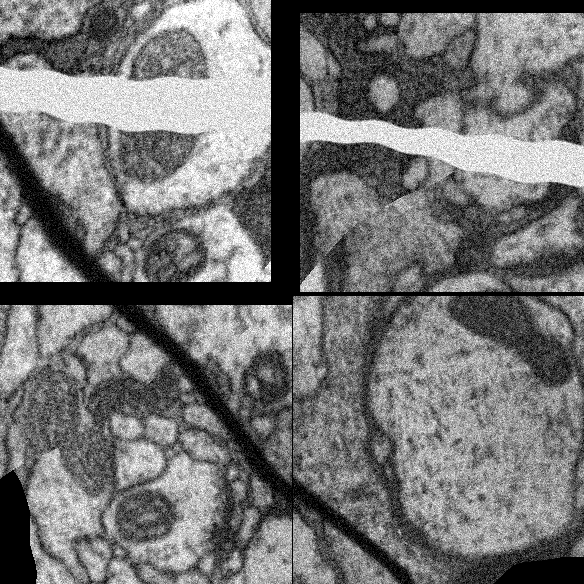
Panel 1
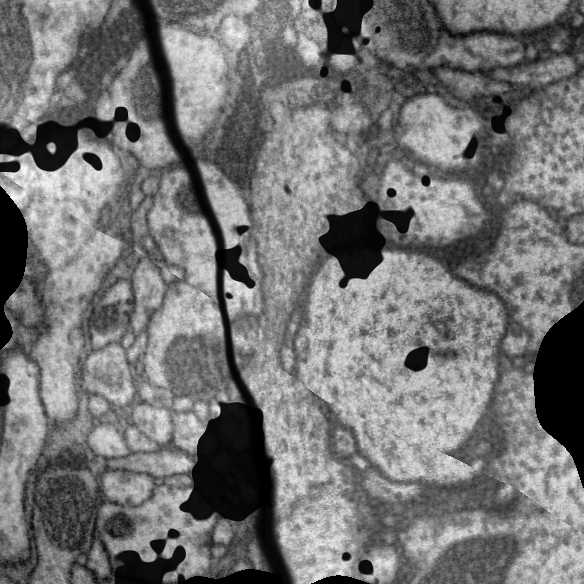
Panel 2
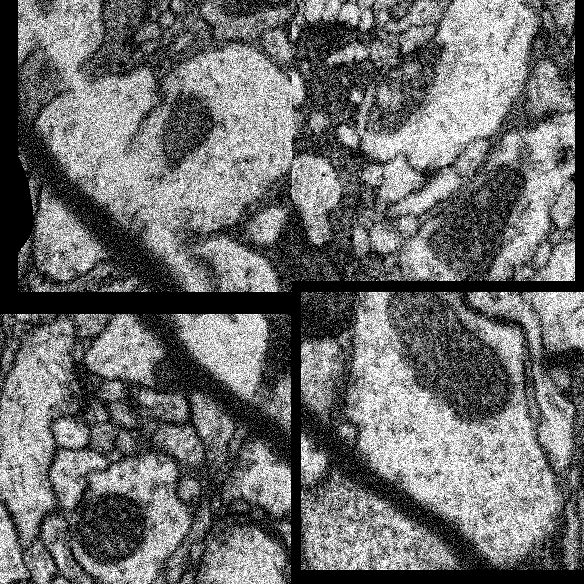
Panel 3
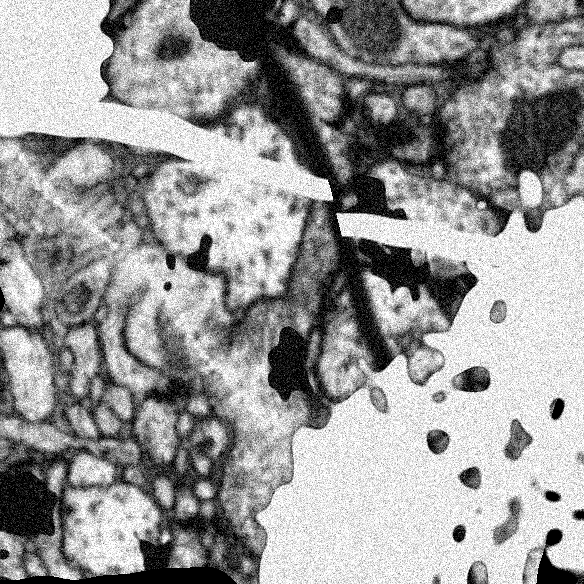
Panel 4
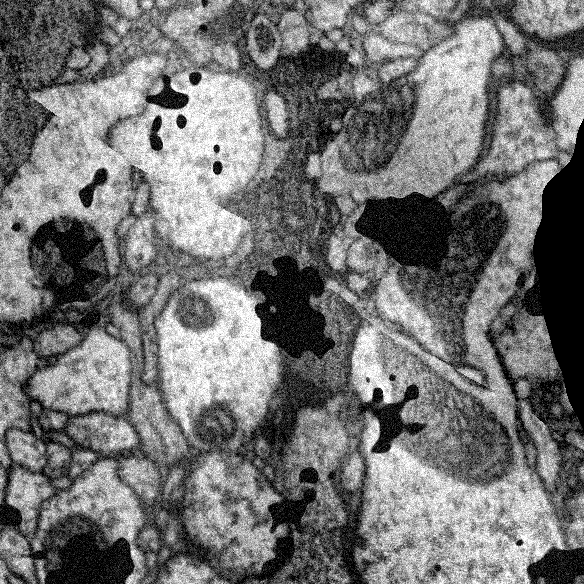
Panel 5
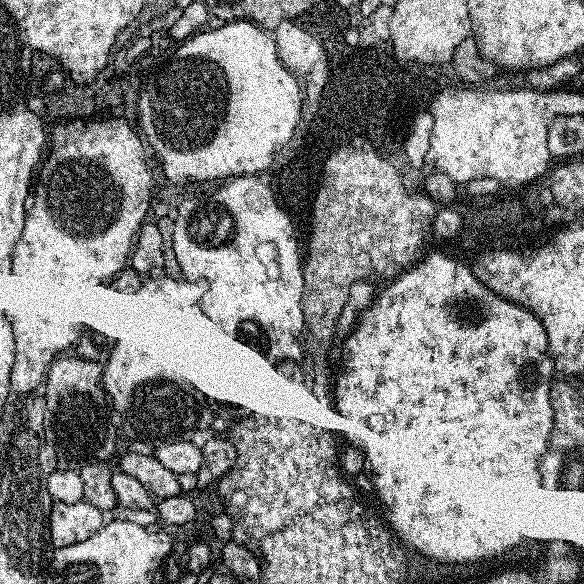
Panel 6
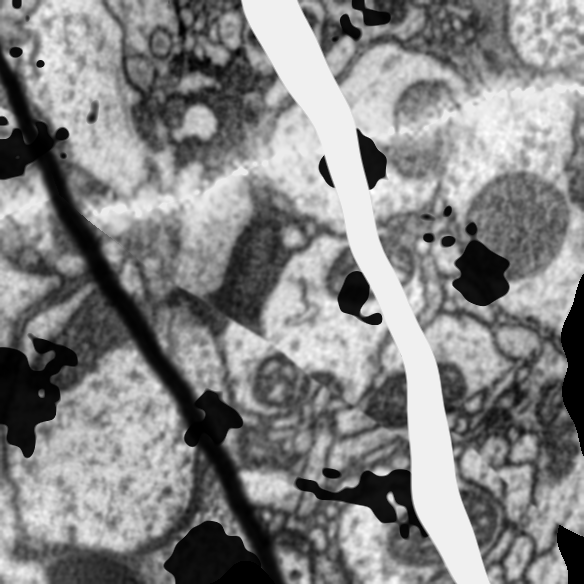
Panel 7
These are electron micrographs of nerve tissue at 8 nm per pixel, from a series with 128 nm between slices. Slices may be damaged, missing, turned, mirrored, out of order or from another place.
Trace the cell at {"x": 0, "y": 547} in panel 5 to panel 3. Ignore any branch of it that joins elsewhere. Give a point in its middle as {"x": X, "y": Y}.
{"x": 54, "y": 532}

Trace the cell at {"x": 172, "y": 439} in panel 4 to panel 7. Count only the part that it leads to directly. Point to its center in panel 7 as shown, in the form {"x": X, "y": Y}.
{"x": 343, "y": 453}

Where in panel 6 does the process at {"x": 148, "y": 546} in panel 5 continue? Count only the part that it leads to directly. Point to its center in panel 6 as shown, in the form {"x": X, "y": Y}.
{"x": 130, "y": 494}

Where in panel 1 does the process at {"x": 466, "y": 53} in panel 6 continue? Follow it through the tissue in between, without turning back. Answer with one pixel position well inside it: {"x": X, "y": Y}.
{"x": 460, "y": 50}

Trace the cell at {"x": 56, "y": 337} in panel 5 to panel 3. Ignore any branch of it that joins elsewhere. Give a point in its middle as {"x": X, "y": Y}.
{"x": 91, "y": 319}

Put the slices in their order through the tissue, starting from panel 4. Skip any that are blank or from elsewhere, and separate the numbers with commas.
4, 2, 6, 1, 7, 3, 5

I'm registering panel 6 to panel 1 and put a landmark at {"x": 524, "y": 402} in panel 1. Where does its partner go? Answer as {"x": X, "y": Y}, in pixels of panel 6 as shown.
{"x": 495, "y": 404}

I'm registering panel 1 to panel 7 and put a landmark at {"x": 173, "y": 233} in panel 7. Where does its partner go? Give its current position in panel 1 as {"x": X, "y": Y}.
{"x": 416, "y": 201}

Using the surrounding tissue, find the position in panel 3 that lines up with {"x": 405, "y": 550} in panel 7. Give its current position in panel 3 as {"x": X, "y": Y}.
{"x": 125, "y": 550}

